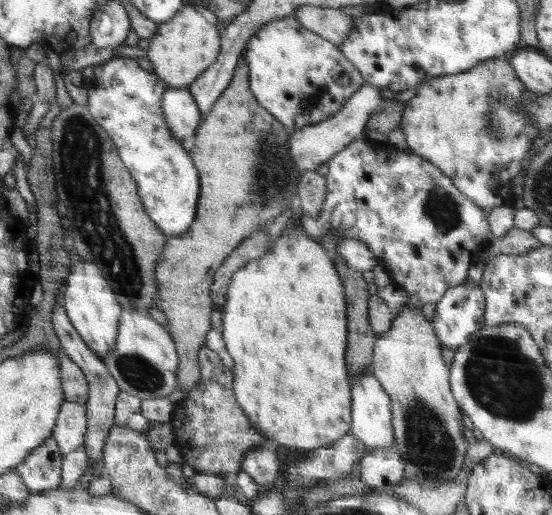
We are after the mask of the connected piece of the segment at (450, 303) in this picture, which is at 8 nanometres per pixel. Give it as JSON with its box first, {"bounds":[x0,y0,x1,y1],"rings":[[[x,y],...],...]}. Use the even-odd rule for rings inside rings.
{"bounds":[433,280,486,350],"rings":[[[466,280],[463,284],[453,287],[444,292],[440,302],[436,303],[435,315],[433,316],[433,327],[436,330],[436,336],[440,337],[441,344],[452,350],[468,342],[469,337],[485,326],[484,313],[486,309],[486,300],[484,294],[477,282]]]}

